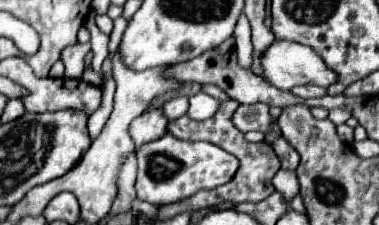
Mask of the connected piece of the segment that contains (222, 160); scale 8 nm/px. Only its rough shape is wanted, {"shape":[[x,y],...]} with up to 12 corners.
{"shape":[[164,134],[136,150],[154,206],[230,182],[238,160]]}

